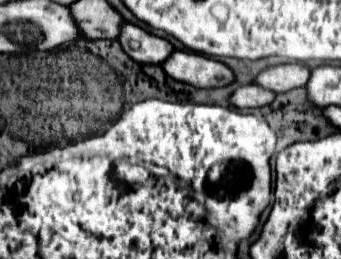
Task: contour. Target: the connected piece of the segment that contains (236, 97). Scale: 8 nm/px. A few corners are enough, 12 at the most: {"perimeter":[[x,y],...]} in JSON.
{"perimeter":[[257,84],[239,86],[229,96],[233,108],[271,104],[275,92]]}

